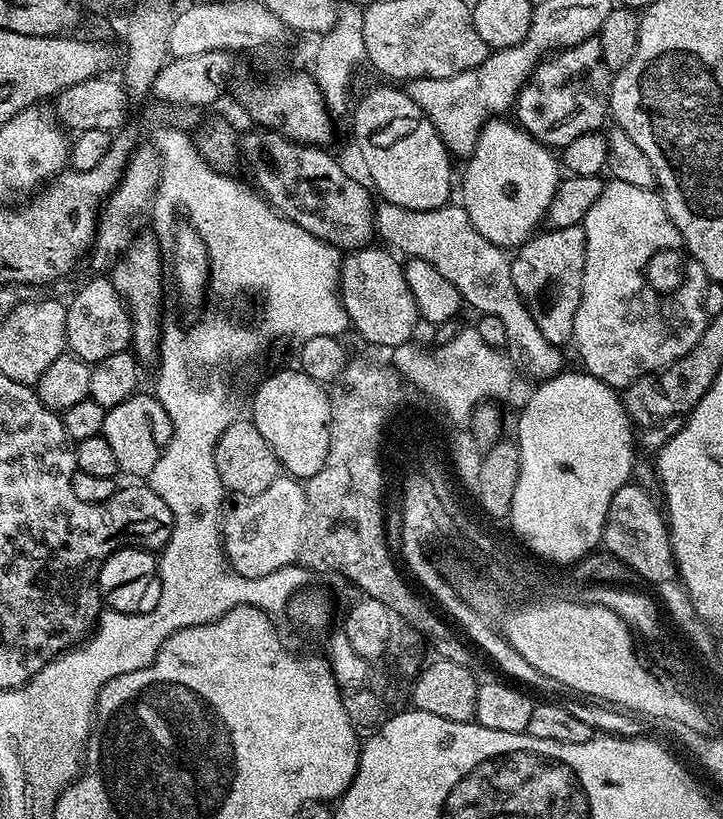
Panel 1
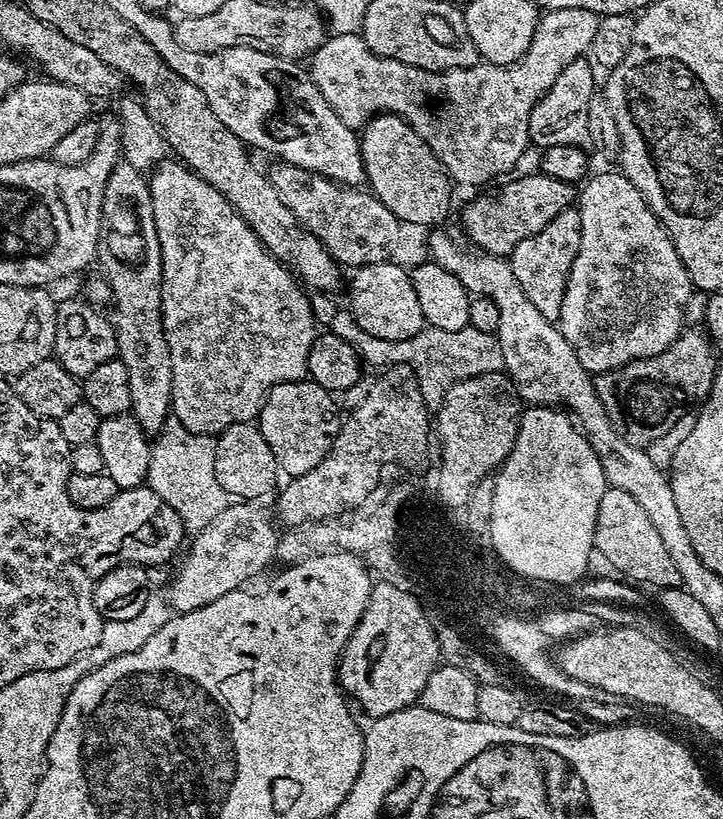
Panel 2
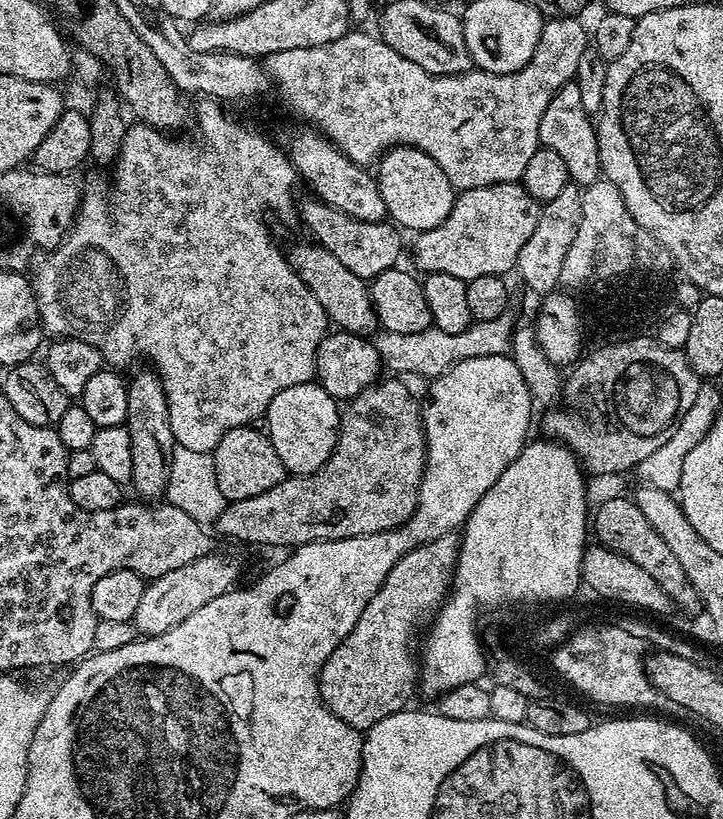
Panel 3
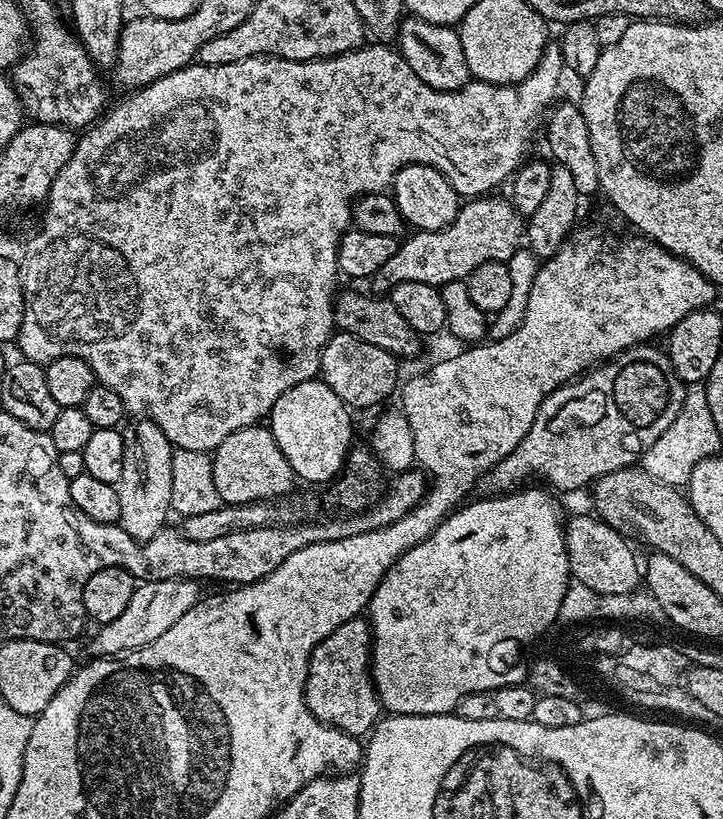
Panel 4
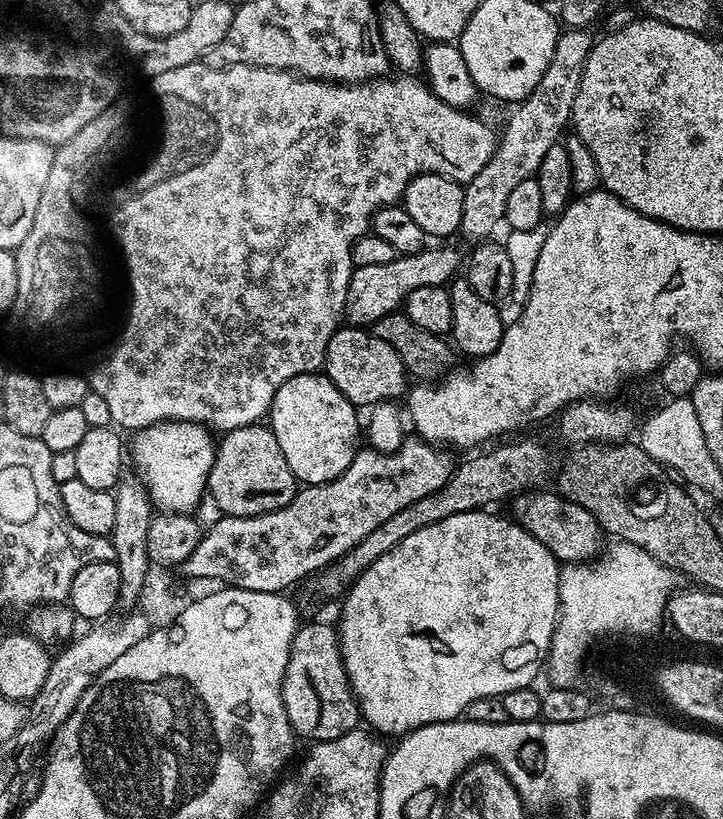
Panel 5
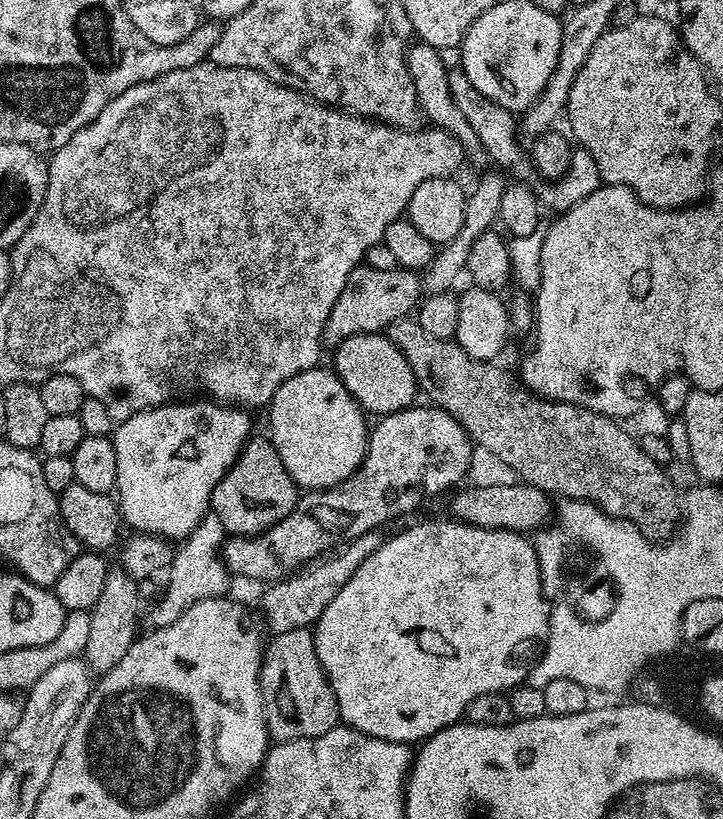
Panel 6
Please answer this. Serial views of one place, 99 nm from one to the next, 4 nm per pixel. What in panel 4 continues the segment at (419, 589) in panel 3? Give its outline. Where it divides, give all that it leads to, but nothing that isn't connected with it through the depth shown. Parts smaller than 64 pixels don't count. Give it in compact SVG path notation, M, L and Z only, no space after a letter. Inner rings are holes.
M364 618L342 622L338 630L334 630L313 650L308 659L304 697L314 718L357 738L371 733L382 716L380 695L372 685L371 655L372 629Z

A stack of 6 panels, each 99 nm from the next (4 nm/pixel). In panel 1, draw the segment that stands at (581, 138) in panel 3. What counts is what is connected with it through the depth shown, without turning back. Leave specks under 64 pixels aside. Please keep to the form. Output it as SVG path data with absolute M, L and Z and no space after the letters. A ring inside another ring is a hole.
M593 38L569 48L561 48L559 52L541 60L540 65L533 70L532 77L522 86L514 105L514 113L516 112L517 116L515 119L520 127L540 144L553 150L563 150L570 142L574 142L574 138L582 138L582 134L605 127L604 119L607 121L610 116L612 78L613 73L602 58L599 39Z

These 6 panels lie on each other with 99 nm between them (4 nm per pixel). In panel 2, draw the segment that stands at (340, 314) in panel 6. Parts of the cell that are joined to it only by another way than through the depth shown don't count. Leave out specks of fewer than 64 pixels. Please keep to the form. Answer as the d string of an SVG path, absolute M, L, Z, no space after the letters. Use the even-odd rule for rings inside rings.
M539 170L533 172L533 176L520 176L517 180L510 181L497 196L480 196L465 206L462 232L477 248L495 256L511 257L514 246L518 246L518 242L522 242L522 238L530 238L534 234L538 234L538 230L545 228L551 219L558 218L558 214L562 214L562 210L573 207L578 196L577 189L573 185L558 182L556 178L545 176Z

